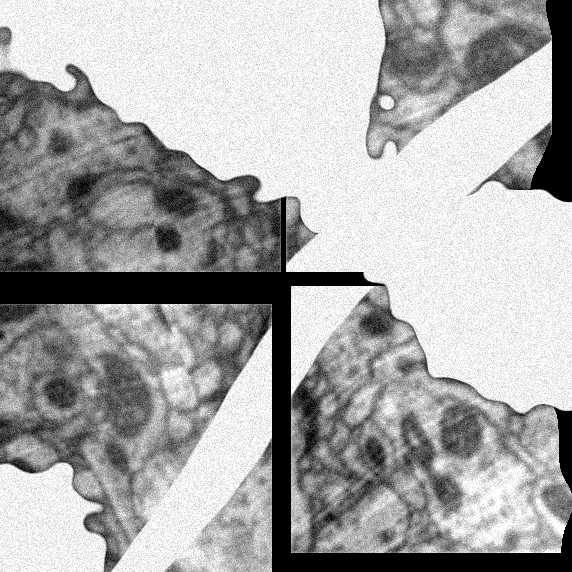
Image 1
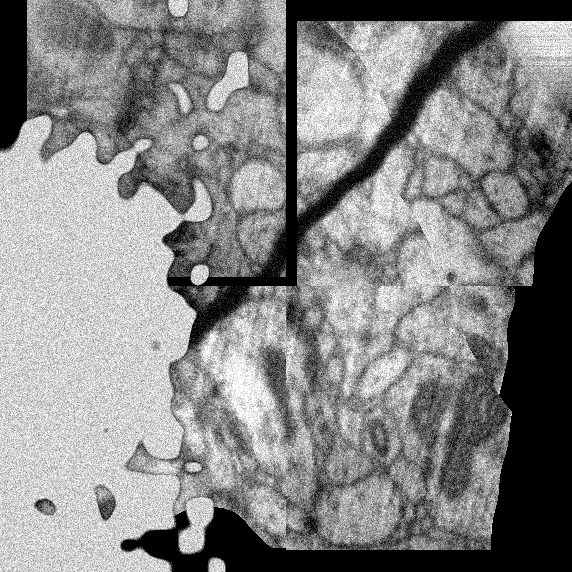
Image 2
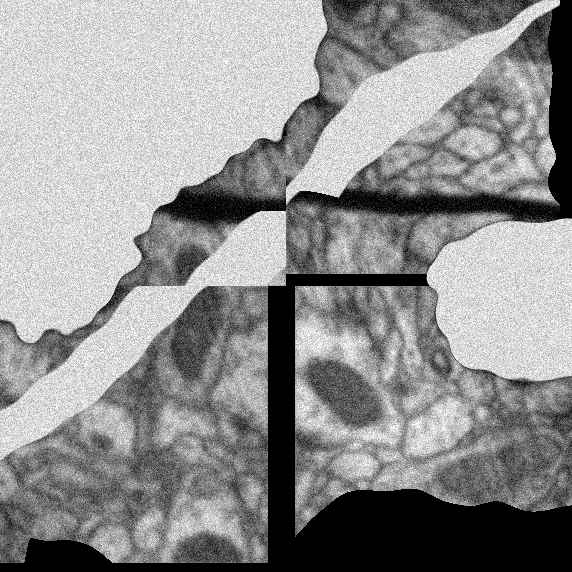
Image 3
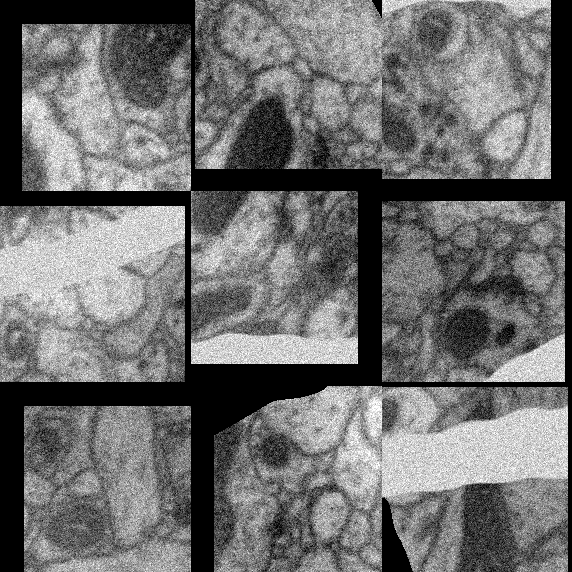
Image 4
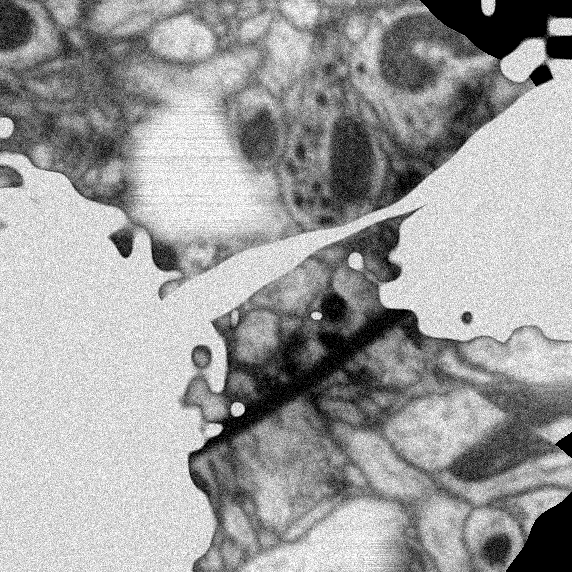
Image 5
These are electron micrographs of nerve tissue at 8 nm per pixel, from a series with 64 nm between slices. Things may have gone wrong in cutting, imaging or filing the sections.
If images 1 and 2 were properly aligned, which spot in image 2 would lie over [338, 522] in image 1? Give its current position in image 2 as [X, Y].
[335, 494]

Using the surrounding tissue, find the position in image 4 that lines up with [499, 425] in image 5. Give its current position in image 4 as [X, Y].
[514, 523]

